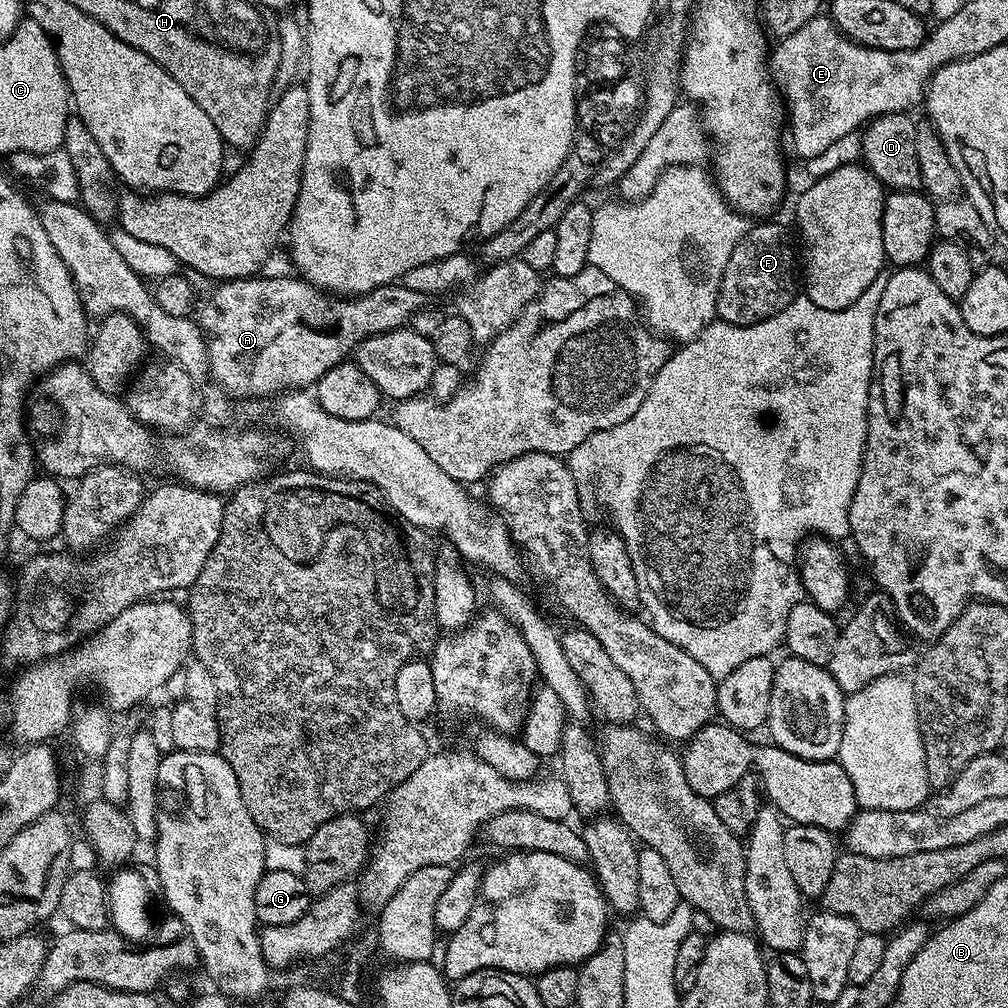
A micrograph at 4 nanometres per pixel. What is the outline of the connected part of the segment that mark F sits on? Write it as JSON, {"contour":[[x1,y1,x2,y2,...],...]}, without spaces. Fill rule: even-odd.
{"contour":[[768,222,749,227,738,246,734,246,734,254,726,262,726,274,722,274,716,315,734,326,745,328,762,322,778,314,778,310,786,310,798,298,798,248,793,233,780,224,764,223]]}

